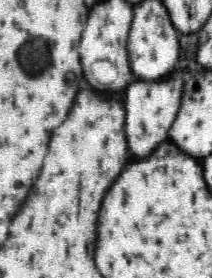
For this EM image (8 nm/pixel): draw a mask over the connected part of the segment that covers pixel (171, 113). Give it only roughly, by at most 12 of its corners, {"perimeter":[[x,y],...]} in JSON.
{"perimeter":[[174,83],[126,91],[126,141],[146,157],[168,137],[184,93]]}

